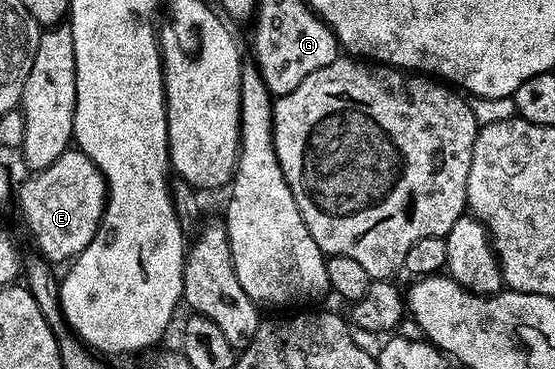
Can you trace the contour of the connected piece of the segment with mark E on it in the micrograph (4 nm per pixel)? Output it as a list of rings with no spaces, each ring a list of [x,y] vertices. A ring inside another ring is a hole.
[[[72,147],[61,157],[54,159],[50,167],[33,172],[31,176],[32,178],[18,189],[20,213],[24,216],[24,225],[28,228],[29,235],[36,240],[37,247],[41,249],[37,250],[49,262],[64,260],[67,262],[74,259],[88,246],[90,239],[94,239],[100,220],[104,217],[104,206],[108,204],[108,185],[104,182],[102,171],[98,171],[98,167],[85,153]]]

